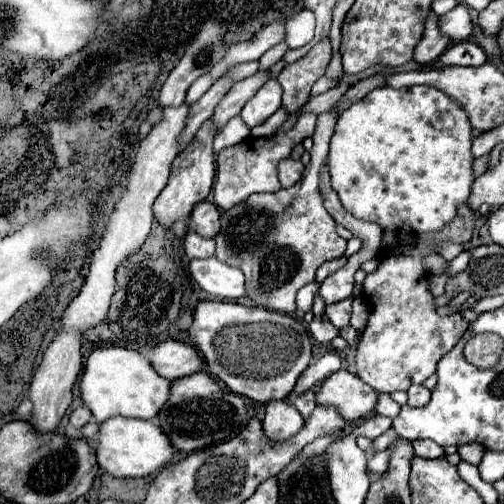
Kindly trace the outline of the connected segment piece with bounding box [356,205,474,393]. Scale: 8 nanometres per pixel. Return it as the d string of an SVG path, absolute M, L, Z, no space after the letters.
M462 205L458 209L456 219L446 225L438 233L422 233L418 235L416 245L394 245L390 247L388 255L382 257L378 269L374 273L368 273L364 279L364 295L370 303L370 319L366 325L366 331L362 333L362 341L356 353L356 365L358 365L358 377L368 383L378 393L392 393L392 391L406 391L412 383L422 383L426 377L430 377L436 371L438 361L458 343L458 339L464 335L468 321L462 315L448 315L440 317L436 313L434 297L428 291L428 279L426 271L422 267L422 257L428 253L436 253L434 243L448 239L452 243L466 243L472 237L474 231L474 213L468 205Z

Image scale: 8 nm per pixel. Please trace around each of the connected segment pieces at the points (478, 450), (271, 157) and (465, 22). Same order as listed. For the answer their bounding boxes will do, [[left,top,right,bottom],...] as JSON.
[[458,443,484,465],[214,113,316,209],[438,5,472,41]]

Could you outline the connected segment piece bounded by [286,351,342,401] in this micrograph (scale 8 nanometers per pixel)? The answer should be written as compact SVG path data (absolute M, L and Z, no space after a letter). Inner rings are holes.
M328 351L326 355L322 355L318 361L314 361L314 363L306 369L306 373L298 379L298 383L296 383L294 391L292 391L292 395L288 395L286 400L292 401L296 395L300 395L302 391L306 391L306 389L312 387L314 383L324 381L328 375L332 375L332 373L338 371L340 365L342 365L340 355L338 355L336 351ZM296 389L298 389L298 391L296 391Z

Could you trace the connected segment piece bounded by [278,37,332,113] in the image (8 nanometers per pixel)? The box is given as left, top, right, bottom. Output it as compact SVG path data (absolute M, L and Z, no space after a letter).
M326 37L318 45L314 45L308 55L282 69L282 73L278 75L278 83L284 89L282 105L286 111L296 113L308 103L310 89L314 81L324 75L330 59L332 59L332 45L330 39Z

